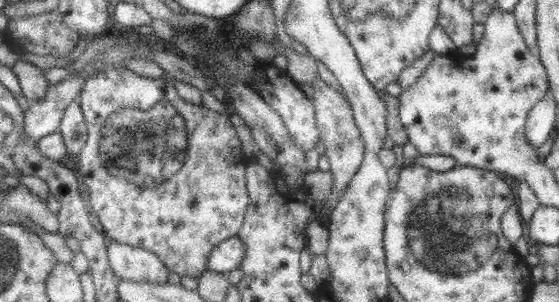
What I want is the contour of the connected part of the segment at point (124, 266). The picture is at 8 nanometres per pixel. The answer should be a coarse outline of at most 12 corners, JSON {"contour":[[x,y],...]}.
{"contour":[[114,240],[107,247],[119,280],[168,283],[159,254]]}

